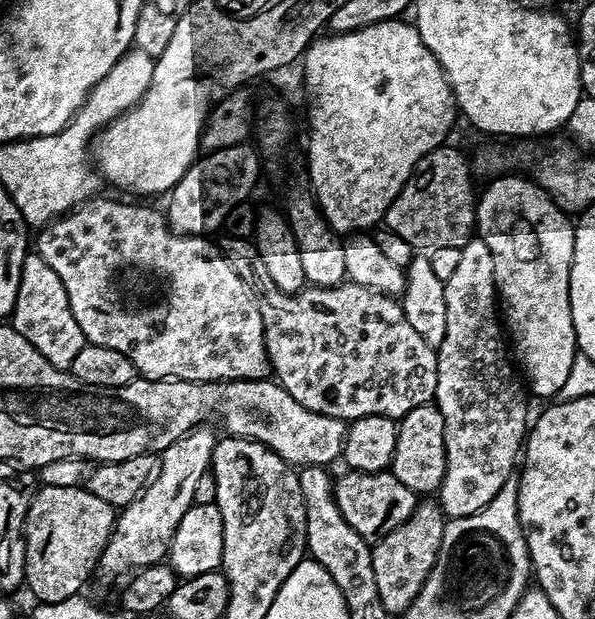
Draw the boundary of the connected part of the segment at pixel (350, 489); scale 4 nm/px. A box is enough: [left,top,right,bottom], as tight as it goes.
[333,471,418,543]

